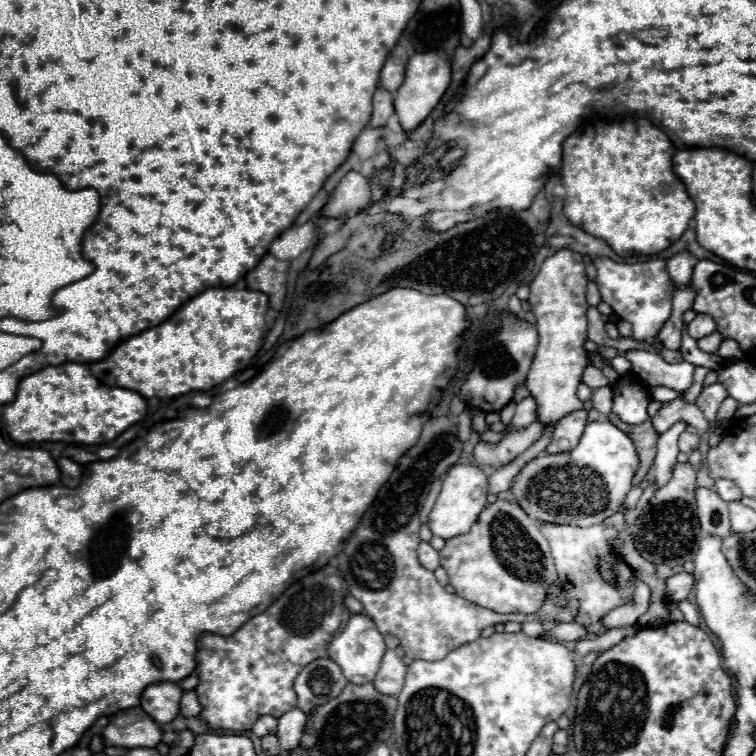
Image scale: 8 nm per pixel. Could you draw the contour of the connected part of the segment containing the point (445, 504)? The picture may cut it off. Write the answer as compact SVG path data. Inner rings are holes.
M454 465L446 473L446 479L442 481L440 495L430 511L430 517L428 517L428 527L434 535L438 535L442 539L462 535L478 519L480 511L486 505L488 505L488 475L486 475L486 471L478 465Z

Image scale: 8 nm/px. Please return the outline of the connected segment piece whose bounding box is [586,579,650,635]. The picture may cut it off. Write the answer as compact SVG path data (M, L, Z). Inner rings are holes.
M634 579L632 587L634 587L634 595L632 595L632 599L628 603L614 607L600 621L586 625L586 633L588 635L598 635L602 627L606 627L606 629L612 629L612 627L630 627L630 625L638 623L638 619L648 611L650 589L640 579Z

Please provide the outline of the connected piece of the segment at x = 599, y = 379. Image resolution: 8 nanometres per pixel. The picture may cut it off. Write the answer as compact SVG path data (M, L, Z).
M588 365L588 367L584 369L582 383L586 383L590 389L598 389L598 387L604 387L604 385L608 385L608 379L602 375L602 371L600 371L600 369L596 369L596 367Z

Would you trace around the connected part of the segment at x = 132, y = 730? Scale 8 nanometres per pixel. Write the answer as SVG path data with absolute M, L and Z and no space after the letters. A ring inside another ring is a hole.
M132 707L110 719L110 725L104 731L104 741L106 745L126 749L156 747L162 741L162 727L142 707Z

